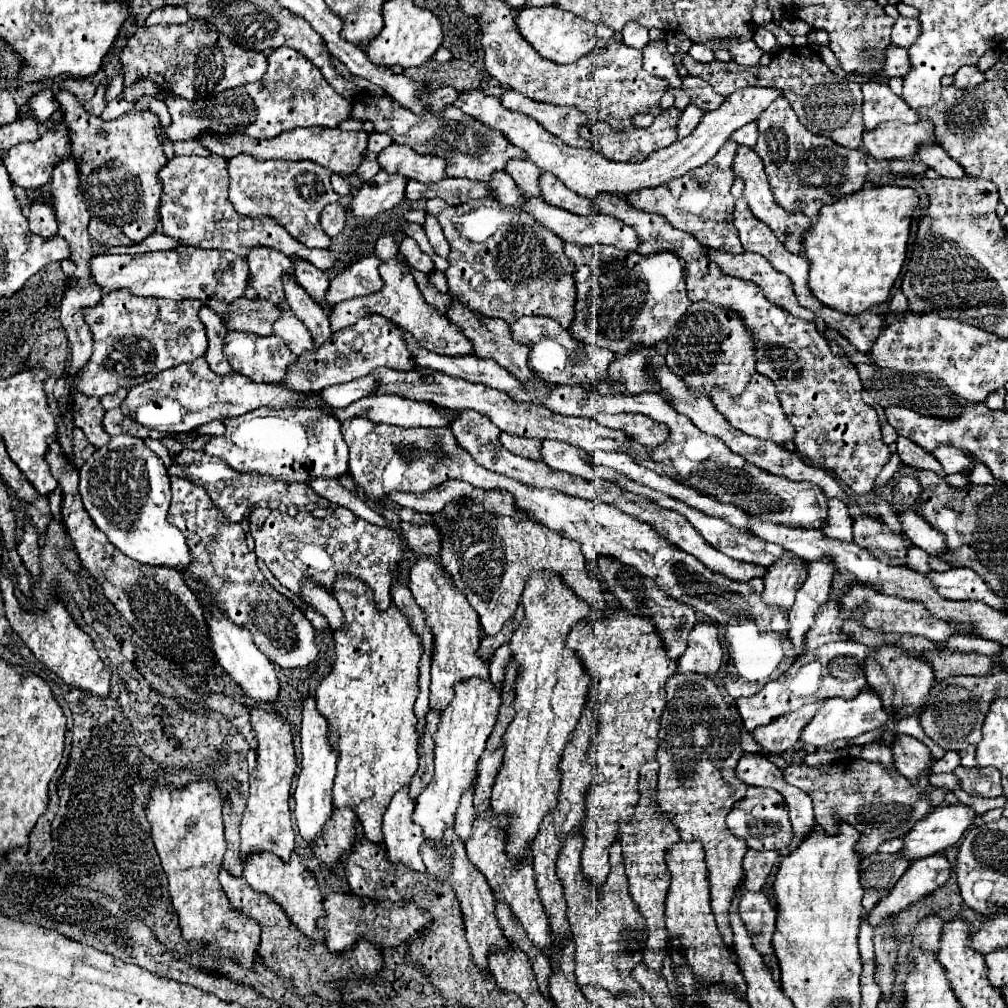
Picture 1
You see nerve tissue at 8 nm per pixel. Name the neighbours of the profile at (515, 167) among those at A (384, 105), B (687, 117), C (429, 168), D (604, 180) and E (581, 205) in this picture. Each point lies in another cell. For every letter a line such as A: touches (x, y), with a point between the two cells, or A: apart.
A: touches (514, 158)
B: apart
C: apart
D: touches (535, 165)
E: touches (539, 184)

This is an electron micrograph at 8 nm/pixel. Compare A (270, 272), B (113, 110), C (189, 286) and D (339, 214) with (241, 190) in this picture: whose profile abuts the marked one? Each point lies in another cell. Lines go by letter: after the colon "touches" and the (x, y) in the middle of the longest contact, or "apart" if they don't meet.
A: apart
B: apart
C: apart
D: touches (320, 221)

